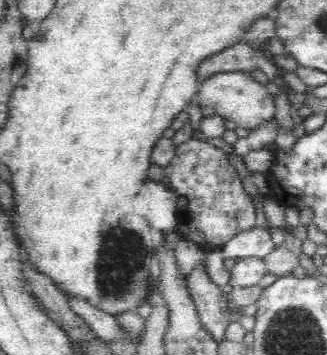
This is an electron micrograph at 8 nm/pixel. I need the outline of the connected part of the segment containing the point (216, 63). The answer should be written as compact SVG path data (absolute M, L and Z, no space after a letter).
M240 42L240 44L225 48L222 52L213 54L198 64L198 68L196 68L198 84L195 87L194 94L197 96L197 92L201 88L201 82L211 76L225 72L250 73L254 68L263 70L270 83L278 79L276 66L265 53L259 52L246 42Z

